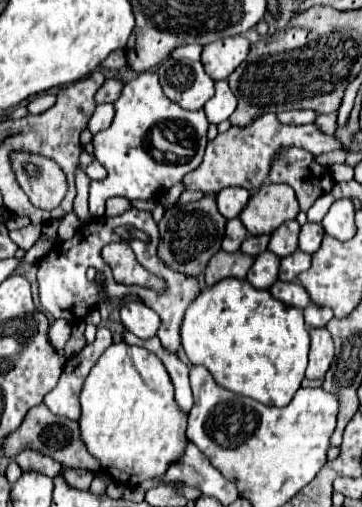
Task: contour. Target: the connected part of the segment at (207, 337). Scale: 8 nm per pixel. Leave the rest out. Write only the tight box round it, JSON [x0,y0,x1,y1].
[182,278,308,406]

